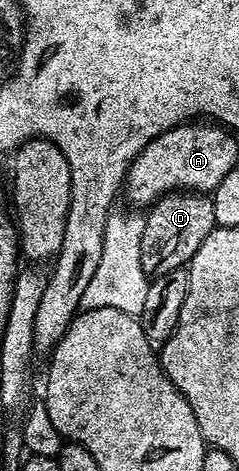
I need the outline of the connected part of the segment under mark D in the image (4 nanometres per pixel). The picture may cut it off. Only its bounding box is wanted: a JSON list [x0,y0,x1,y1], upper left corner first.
[140,190,217,276]

